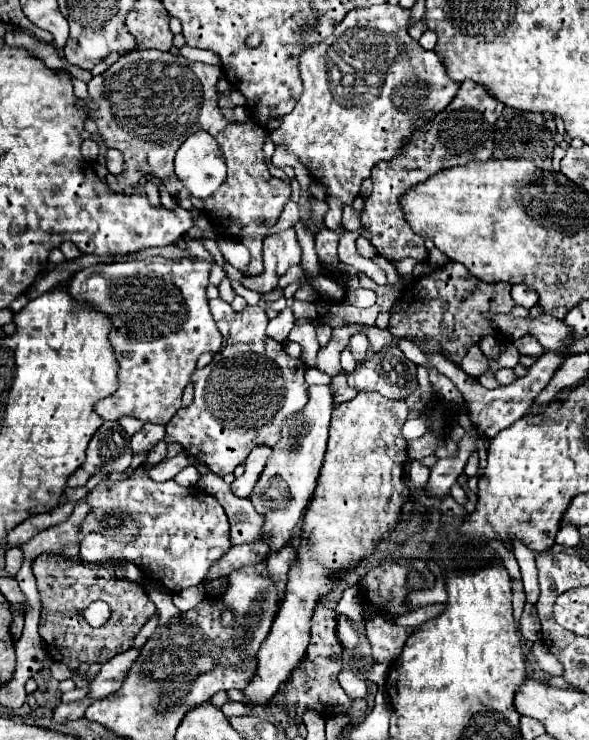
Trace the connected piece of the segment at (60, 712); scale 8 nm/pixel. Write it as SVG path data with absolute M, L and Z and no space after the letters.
M83 698L83 700L77 700L77 702L61 702L61 704L55 708L53 720L55 720L55 722L67 722L67 720L83 718L85 710L87 710L93 702L95 702L93 698Z

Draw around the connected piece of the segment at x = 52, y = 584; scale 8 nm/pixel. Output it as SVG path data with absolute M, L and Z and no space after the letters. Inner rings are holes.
M45 552L33 560L33 576L37 580L37 590L41 596L39 634L45 640L47 648L53 650L49 652L51 660L65 662L75 672L79 670L79 664L103 664L115 654L129 650L139 628L157 612L145 588L127 578L119 578L113 566L71 562L61 554ZM95 600L103 600L111 608L111 616L101 628L91 628L79 614Z

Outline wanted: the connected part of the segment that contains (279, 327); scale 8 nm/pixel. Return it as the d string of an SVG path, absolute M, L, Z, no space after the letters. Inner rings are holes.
M283 310L277 314L277 318L273 318L267 326L267 336L271 336L273 340L277 342L285 342L287 340L287 334L291 332L295 324L295 318L293 318L293 312L291 310Z

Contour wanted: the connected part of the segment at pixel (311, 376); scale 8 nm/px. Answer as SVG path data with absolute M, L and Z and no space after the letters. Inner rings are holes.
M309 368L307 374L305 374L305 380L307 380L309 386L313 386L313 384L329 384L331 376L327 376L325 372L321 372L317 368Z

